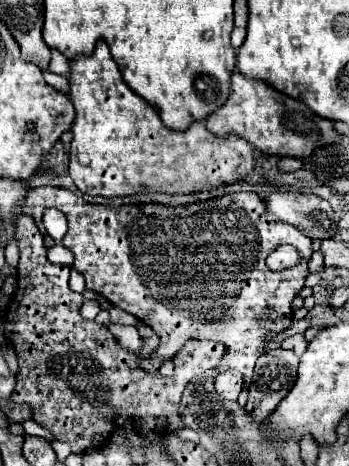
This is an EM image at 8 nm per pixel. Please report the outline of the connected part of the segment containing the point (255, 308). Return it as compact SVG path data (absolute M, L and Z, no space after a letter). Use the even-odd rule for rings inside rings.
M42 186L30 188L24 196L24 214L36 220L38 230L44 236L44 246L52 248L54 238L48 236L42 212L46 208L58 208L68 218L68 234L62 238L74 254L74 268L84 276L86 288L100 292L110 304L130 312L144 324L148 324L158 336L160 346L142 362L142 368L156 372L162 360L174 358L178 348L188 338L208 338L222 342L228 348L222 360L222 370L238 370L244 376L244 388L250 386L254 364L262 354L264 340L270 332L280 332L292 322L292 300L300 294L308 276L308 262L312 256L312 240L284 222L270 222L264 212L264 202L254 192L232 192L222 198L194 202L186 206L164 206L164 204L126 204L118 208L88 204L66 188ZM280 244L294 244L302 254L302 272L270 272L264 264L266 256Z

